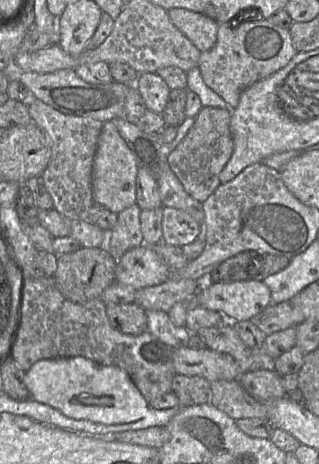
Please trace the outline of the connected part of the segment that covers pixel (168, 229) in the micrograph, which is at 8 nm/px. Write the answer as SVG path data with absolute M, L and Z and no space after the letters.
M165 206L162 207L162 233L162 243L182 247L197 239L201 227L186 212Z

